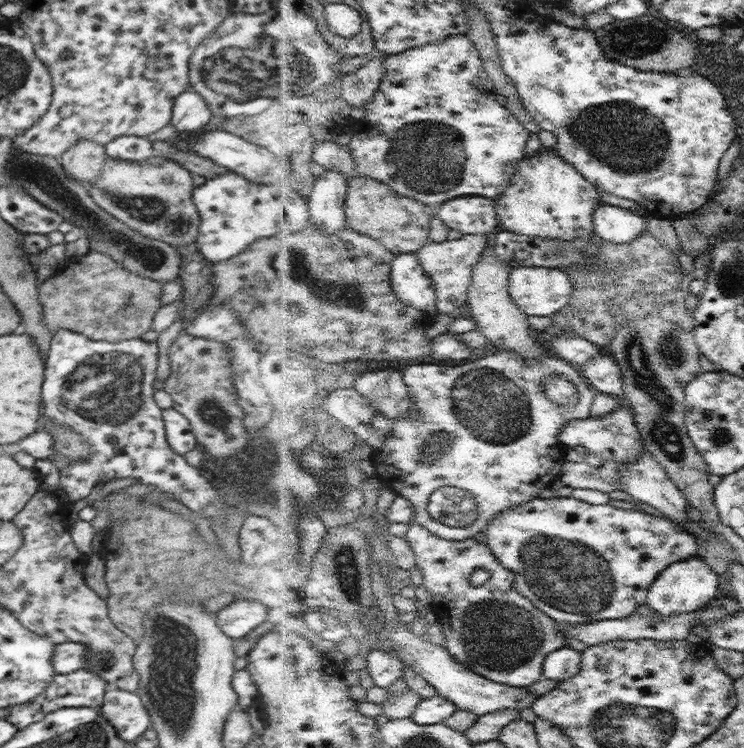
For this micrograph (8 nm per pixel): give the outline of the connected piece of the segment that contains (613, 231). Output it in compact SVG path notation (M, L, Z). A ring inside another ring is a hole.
M603 201L594 213L594 224L597 234L615 244L628 244L638 240L648 230L648 222L644 216L634 210L618 208Z

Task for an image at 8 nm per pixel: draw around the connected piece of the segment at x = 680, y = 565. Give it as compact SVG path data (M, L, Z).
M704 556L677 562L661 573L649 594L648 605L663 616L678 616L709 606L720 592L720 574Z

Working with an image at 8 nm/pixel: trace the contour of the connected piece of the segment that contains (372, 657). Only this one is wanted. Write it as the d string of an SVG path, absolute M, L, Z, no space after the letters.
M375 648L368 655L368 670L378 687L390 691L394 684L405 677L405 662L390 652Z

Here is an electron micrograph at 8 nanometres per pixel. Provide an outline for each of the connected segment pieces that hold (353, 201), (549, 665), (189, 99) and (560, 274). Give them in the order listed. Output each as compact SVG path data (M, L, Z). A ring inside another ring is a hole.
M359 174L350 182L346 206L350 228L377 238L397 255L416 253L432 241L434 216L441 210L440 205L428 205L417 198L402 196L388 184Z
M564 647L550 654L545 663L545 677L559 682L577 676L582 669L584 654L574 648Z
M194 90L179 94L174 99L173 113L169 122L176 130L200 132L204 124L210 122L212 114L206 101Z
M520 267L511 274L513 299L529 315L555 316L570 304L574 290L568 270Z

